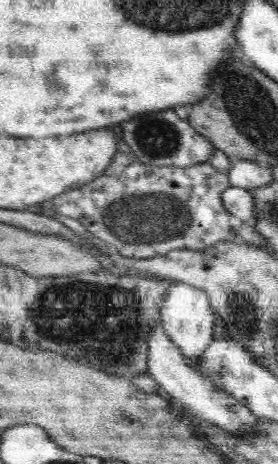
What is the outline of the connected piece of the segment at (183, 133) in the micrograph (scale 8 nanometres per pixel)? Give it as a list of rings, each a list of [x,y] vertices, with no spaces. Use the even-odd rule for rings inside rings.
[[[161,111],[161,115],[141,115],[141,119],[133,119],[133,123],[123,123],[123,141],[130,147],[130,153],[141,163],[157,167],[191,167],[197,163],[205,163],[213,155],[215,146],[205,139],[188,121],[179,119],[173,111]]]

